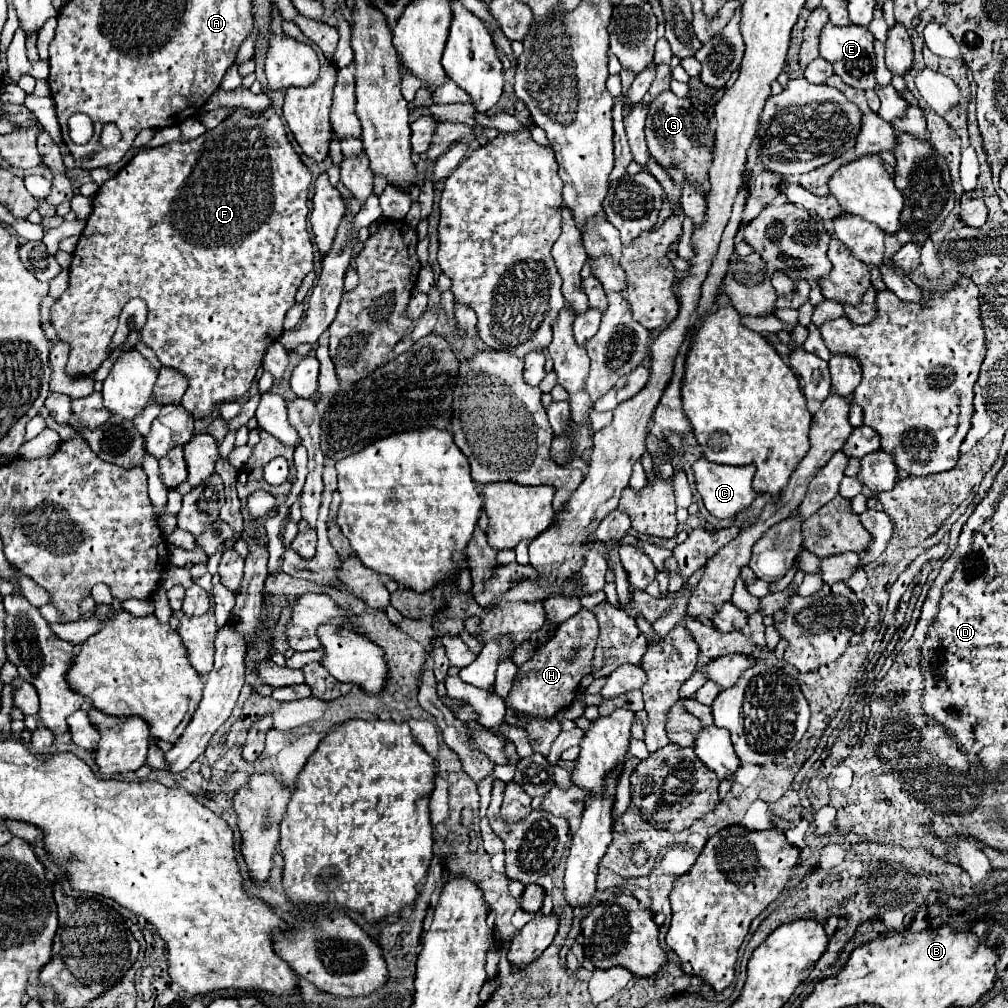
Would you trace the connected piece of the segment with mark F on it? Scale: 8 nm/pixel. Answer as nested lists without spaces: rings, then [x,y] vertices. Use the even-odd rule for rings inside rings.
[[[238,108],[230,114],[230,118],[220,122],[214,130],[206,130],[202,136],[198,136],[194,140],[170,142],[170,144],[164,144],[154,150],[138,152],[114,178],[110,178],[106,184],[102,184],[98,188],[98,192],[94,194],[94,210],[86,222],[86,228],[80,236],[80,242],[74,250],[74,260],[70,266],[70,286],[62,294],[62,298],[56,300],[56,304],[52,306],[52,324],[58,332],[58,338],[72,346],[66,372],[70,376],[88,376],[94,370],[98,370],[98,366],[106,360],[108,344],[110,344],[112,334],[116,330],[122,306],[132,298],[142,298],[148,304],[148,322],[146,322],[144,330],[140,332],[142,342],[156,352],[158,360],[164,366],[180,370],[190,380],[190,386],[188,386],[180,404],[194,418],[202,420],[202,418],[210,416],[212,410],[218,408],[222,402],[242,398],[252,386],[252,380],[256,376],[256,370],[262,364],[262,356],[264,356],[266,348],[280,338],[284,314],[294,306],[294,296],[296,296],[304,276],[314,270],[314,250],[312,250],[312,240],[310,240],[308,226],[306,226],[306,218],[308,218],[308,204],[306,202],[308,202],[310,182],[312,182],[312,174],[308,172],[308,168],[302,164],[302,160],[294,152],[292,144],[288,142],[284,124],[282,124],[280,116],[274,112],[274,108],[270,108],[264,114],[254,114],[248,108]],[[196,322],[204,326],[202,328],[204,334],[200,334],[200,336],[194,332],[190,334],[190,328],[192,328],[190,324],[196,324]],[[228,370],[234,370],[232,378],[230,378]]]

